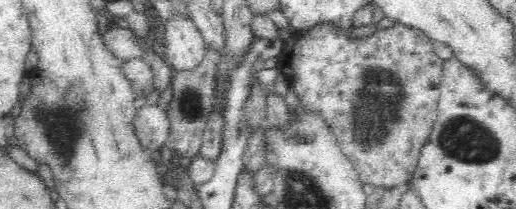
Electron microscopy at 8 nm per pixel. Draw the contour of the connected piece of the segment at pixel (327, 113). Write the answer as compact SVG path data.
M399 23L363 38L350 38L348 32L323 24L303 32L294 31L277 57L275 67L284 74L302 106L322 112L341 143L341 149L353 161L363 184L404 188L439 118L438 99L444 60L435 53L432 39L419 28Z

